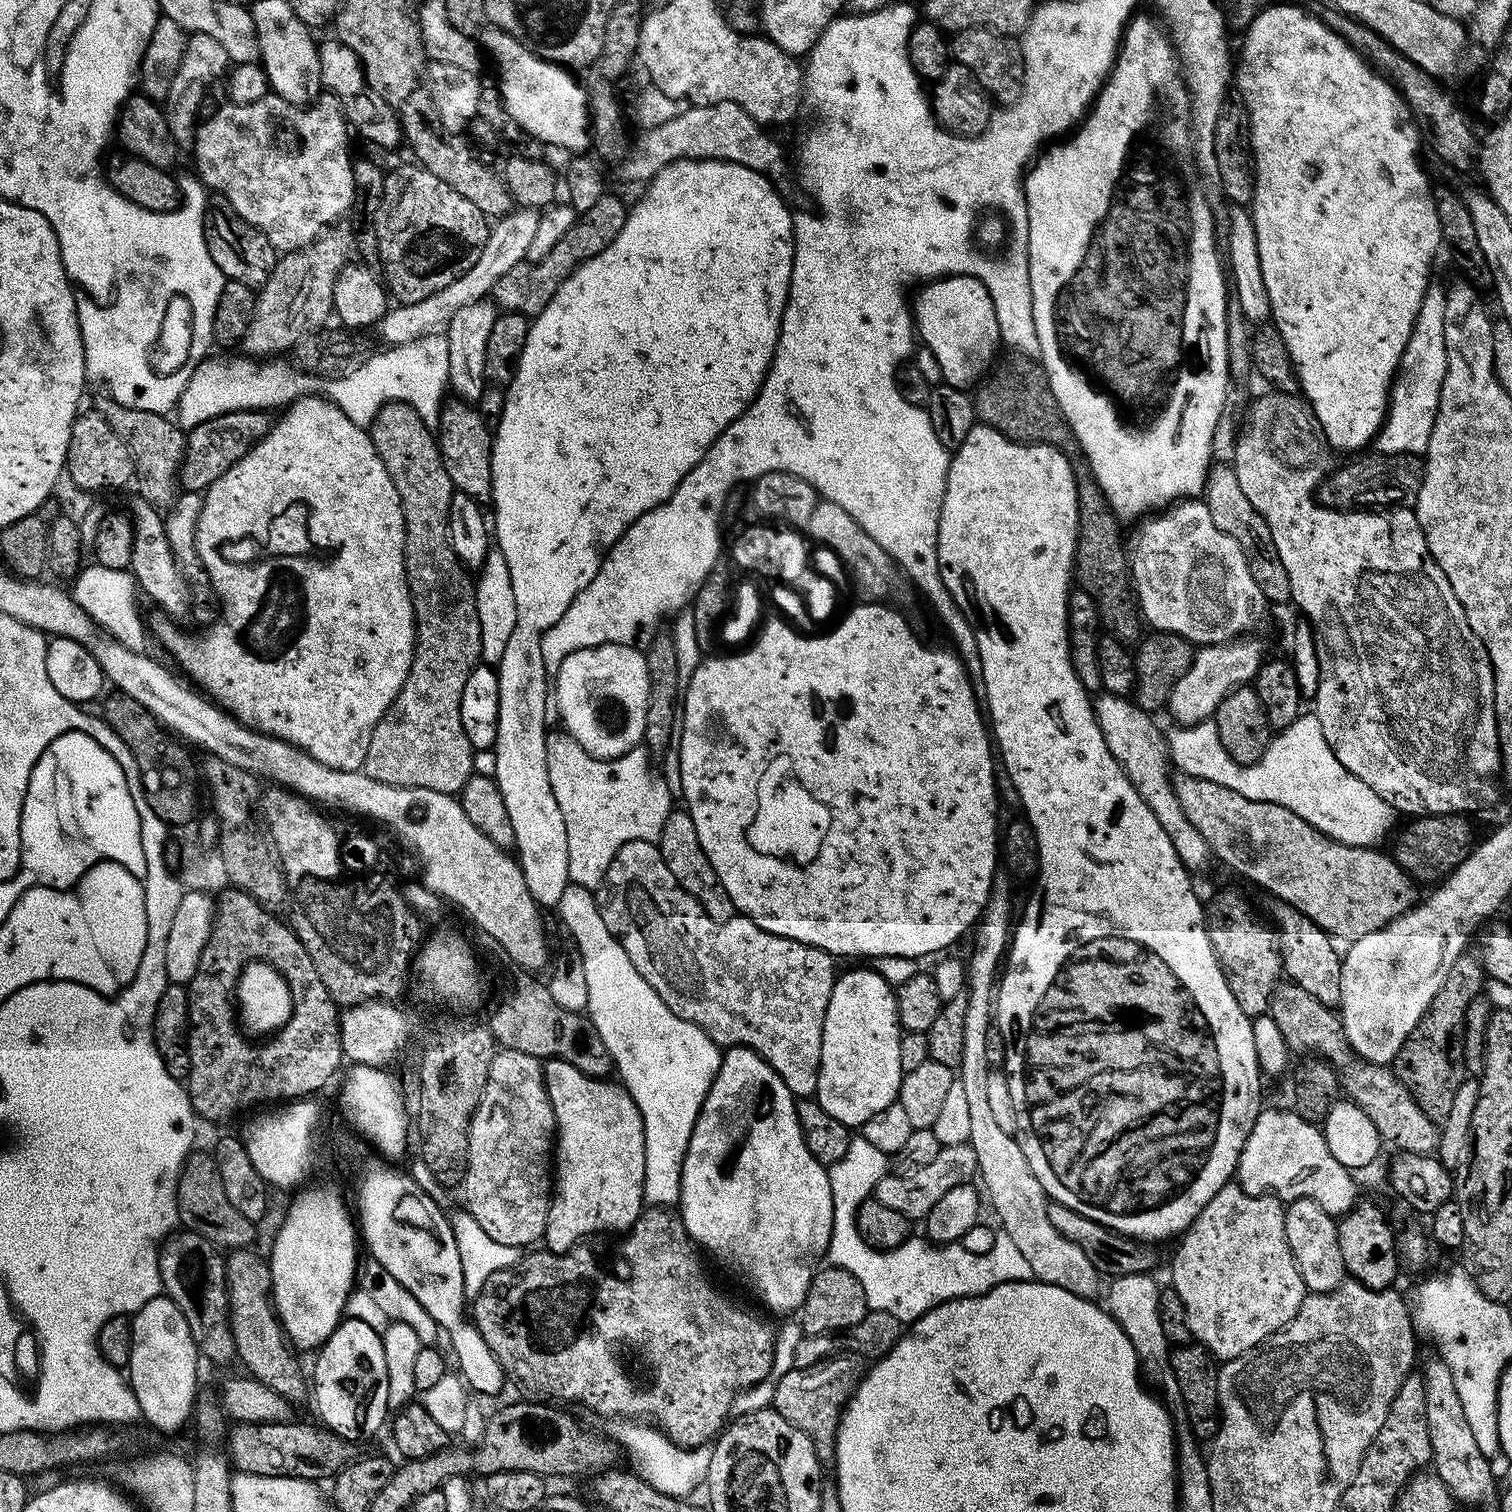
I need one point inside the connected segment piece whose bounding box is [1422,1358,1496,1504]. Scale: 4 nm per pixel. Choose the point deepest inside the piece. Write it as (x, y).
(1467, 1473)

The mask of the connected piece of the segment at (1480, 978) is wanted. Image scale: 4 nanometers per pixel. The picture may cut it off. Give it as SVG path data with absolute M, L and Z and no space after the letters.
M1475 955L1459 956L1450 966L1446 982L1434 994L1423 1018L1414 1026L1408 1040L1390 1063L1414 1102L1435 1122L1443 1122L1450 1114L1454 1094L1466 1079L1464 1066L1464 1019L1474 997L1481 995L1486 973Z

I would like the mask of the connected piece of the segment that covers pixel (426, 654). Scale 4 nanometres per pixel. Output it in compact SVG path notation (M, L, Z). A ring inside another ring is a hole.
M384 404L380 407L380 412L372 419L370 425L370 435L374 442L374 450L378 450L378 458L382 458L382 466L386 466L386 474L390 474L390 482L394 482L394 490L398 490L398 498L402 506L402 518L404 519L404 529L406 530L406 542L404 543L404 565L406 566L406 578L408 579L408 590L412 605L414 606L414 614L416 615L416 649L412 655L412 665L406 674L406 682L402 686L400 693L394 698L394 702L386 710L386 714L372 728L372 737L370 738L370 746L366 750L366 758L364 759L364 771L370 778L374 778L383 784L390 786L398 786L399 788L425 788L426 790L438 790L447 796L459 794L462 786L466 784L469 777L474 774L472 768L472 755L474 749L470 742L470 738L466 736L462 724L462 712L459 709L462 706L462 692L466 687L467 679L477 665L481 663L482 657L482 626L478 622L478 606L476 605L476 585L469 569L454 554L454 546L450 542L450 534L448 533L448 519L450 518L450 502L452 501L452 493L454 491L450 482L450 474L446 474L446 470L442 466L442 458L440 457L440 445L437 437L426 424L422 422L422 418L418 418L418 414L408 404Z

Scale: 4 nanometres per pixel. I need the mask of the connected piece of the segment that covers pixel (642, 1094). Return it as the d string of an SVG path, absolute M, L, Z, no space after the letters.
M571 882L562 890L562 898L556 903L555 911L560 912L560 920L568 927L572 935L571 943L577 946L596 944L600 940L600 956L581 955L585 967L587 993L589 995L586 1015L591 1020L597 1034L609 1052L615 1071L620 1071L619 1079L623 1087L634 1098L638 1110L644 1119L646 1134L646 1178L644 1179L644 1198L652 1206L676 1206L680 1202L680 1179L682 1178L682 1162L686 1154L686 1146L690 1142L690 1134L694 1130L694 1122L698 1118L700 1108L704 1104L706 1094L714 1082L720 1069L721 1049L709 1038L702 1028L694 1022L686 1022L662 1002L662 998L634 970L634 962L622 950L620 943L610 934L610 930L602 927L602 914L596 905L593 889L583 888Z

